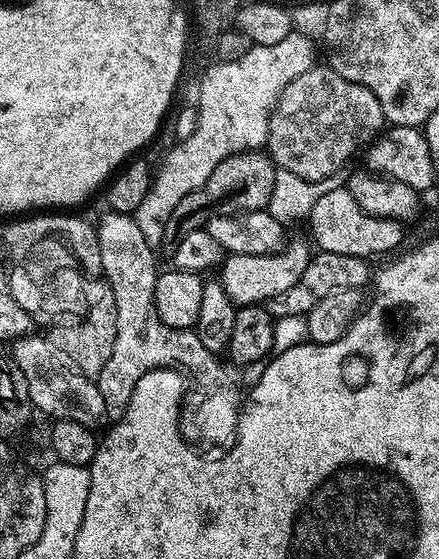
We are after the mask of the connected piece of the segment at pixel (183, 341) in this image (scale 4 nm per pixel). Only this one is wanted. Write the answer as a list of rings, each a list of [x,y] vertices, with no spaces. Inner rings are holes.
[[[104,210],[95,227],[103,279],[108,280],[107,287],[114,294],[114,306],[118,306],[118,338],[114,338],[114,354],[110,354],[110,362],[102,366],[98,377],[104,415],[109,421],[115,422],[126,414],[128,399],[130,394],[134,394],[134,386],[138,386],[138,378],[142,378],[142,374],[170,368],[170,362],[172,368],[182,366],[182,370],[190,370],[190,377],[199,372],[220,372],[216,364],[221,357],[202,346],[202,338],[198,338],[195,330],[171,328],[162,322],[162,318],[158,318],[154,302],[157,253],[146,242],[146,238],[142,238],[135,215]]]

